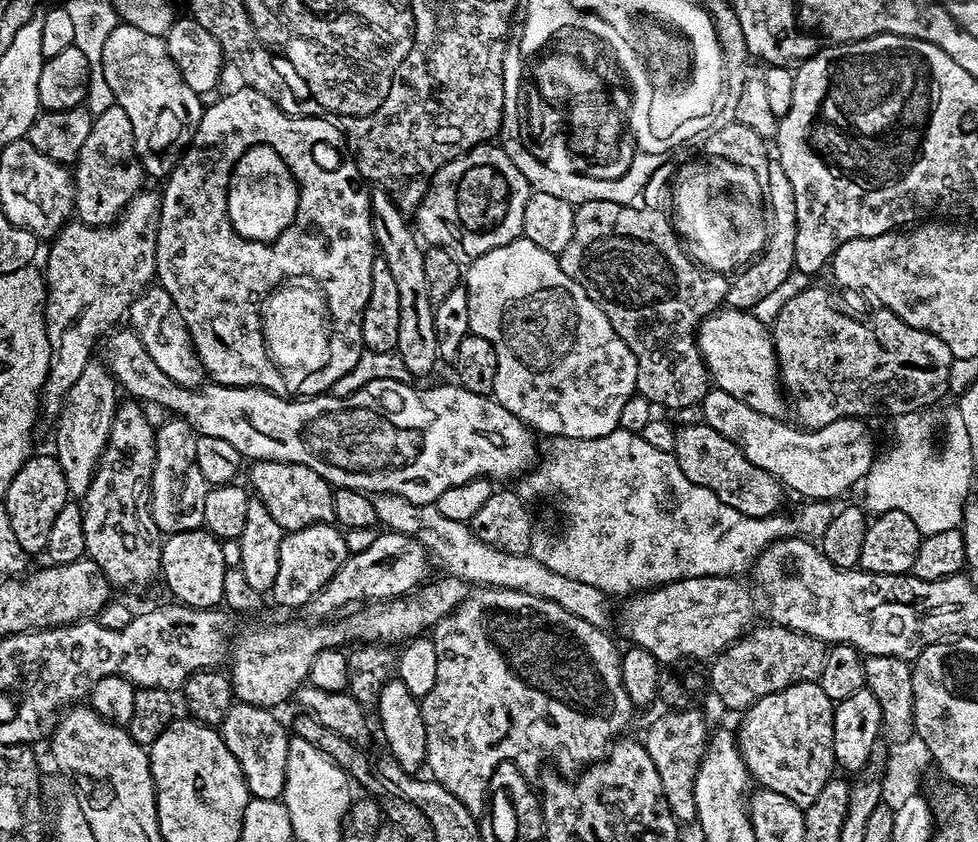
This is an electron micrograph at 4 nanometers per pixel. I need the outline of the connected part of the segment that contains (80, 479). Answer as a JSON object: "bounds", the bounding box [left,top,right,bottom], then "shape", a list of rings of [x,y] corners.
{"bounds":[54,362,118,498],"shape":[[[93,362],[82,370],[78,382],[70,386],[68,397],[60,411],[56,424],[56,449],[54,455],[66,474],[66,486],[69,497],[83,498],[88,492],[90,482],[96,473],[100,455],[108,444],[110,426],[114,422],[118,403],[118,385],[111,372],[103,363]]]}

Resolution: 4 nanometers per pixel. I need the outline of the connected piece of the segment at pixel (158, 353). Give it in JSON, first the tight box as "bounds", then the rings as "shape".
{"bounds":[126,286,206,388],"shape":[[[149,286],[144,291],[136,293],[136,300],[129,306],[126,316],[127,319],[132,319],[131,331],[142,338],[146,354],[154,358],[154,366],[158,366],[162,374],[169,375],[187,388],[199,388],[205,383],[206,373],[196,353],[196,347],[192,345],[184,321],[173,309],[170,294],[166,294],[164,288]]]}

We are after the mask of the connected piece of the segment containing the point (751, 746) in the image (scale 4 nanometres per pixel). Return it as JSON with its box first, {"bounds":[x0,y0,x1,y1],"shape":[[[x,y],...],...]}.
{"bounds":[738,683,834,808],"shape":[[[819,683],[795,684],[786,690],[778,690],[774,694],[766,694],[761,700],[755,700],[743,713],[740,720],[740,736],[738,732],[738,747],[744,765],[748,767],[748,775],[761,788],[769,788],[785,798],[790,798],[800,808],[808,808],[818,794],[822,794],[822,786],[833,779],[834,750],[832,739],[832,709],[834,701],[826,698]]]}

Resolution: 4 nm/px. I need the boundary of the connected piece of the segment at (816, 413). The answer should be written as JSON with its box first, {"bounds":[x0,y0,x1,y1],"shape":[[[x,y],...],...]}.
{"bounds":[770,286,953,430],"shape":[[[809,286],[803,288],[798,294],[794,294],[794,298],[790,298],[790,302],[786,302],[786,306],[782,306],[782,310],[776,315],[775,320],[771,321],[770,331],[772,334],[772,344],[776,348],[776,361],[780,364],[780,379],[783,387],[786,389],[787,395],[791,397],[790,404],[796,407],[796,416],[801,425],[805,429],[811,430],[821,428],[830,422],[840,420],[844,416],[853,418],[869,418],[868,416],[888,416],[895,418],[903,416],[909,411],[910,406],[924,406],[920,404],[932,404],[935,400],[940,400],[944,396],[944,392],[949,391],[948,379],[950,378],[950,366],[953,357],[950,354],[950,346],[946,346],[946,342],[942,342],[942,338],[938,338],[929,332],[923,332],[917,328],[904,324],[902,318],[898,318],[887,310],[876,310],[869,320],[855,320],[852,316],[843,316],[834,305],[828,301],[828,296],[820,288]]]}

